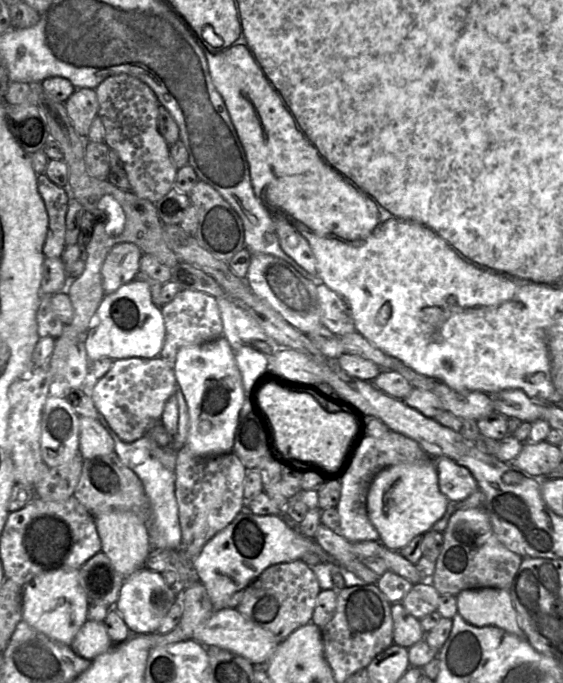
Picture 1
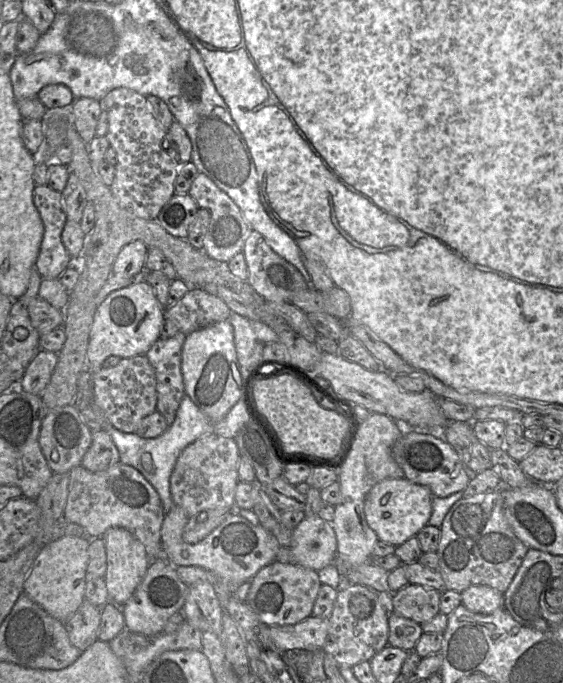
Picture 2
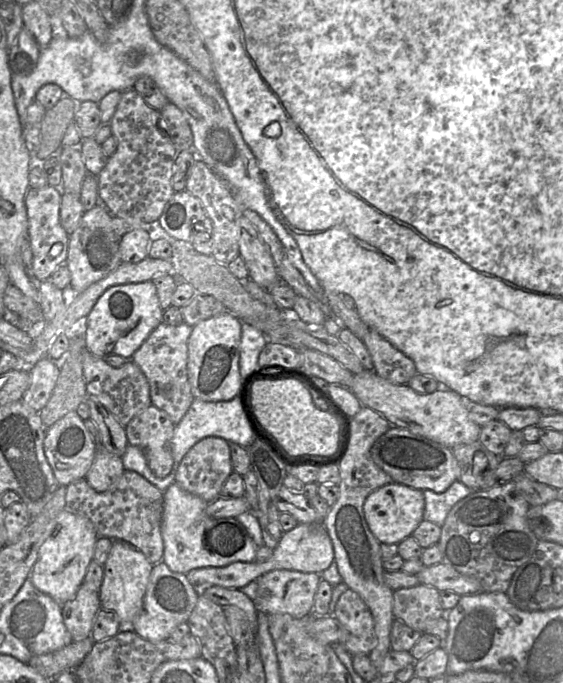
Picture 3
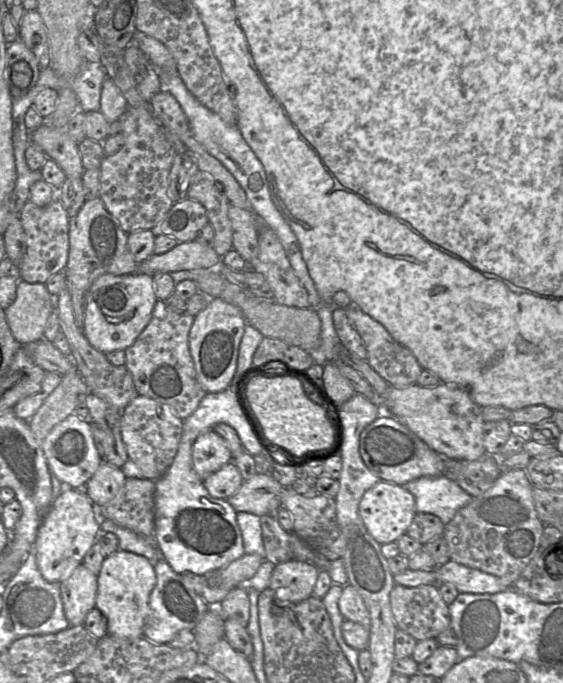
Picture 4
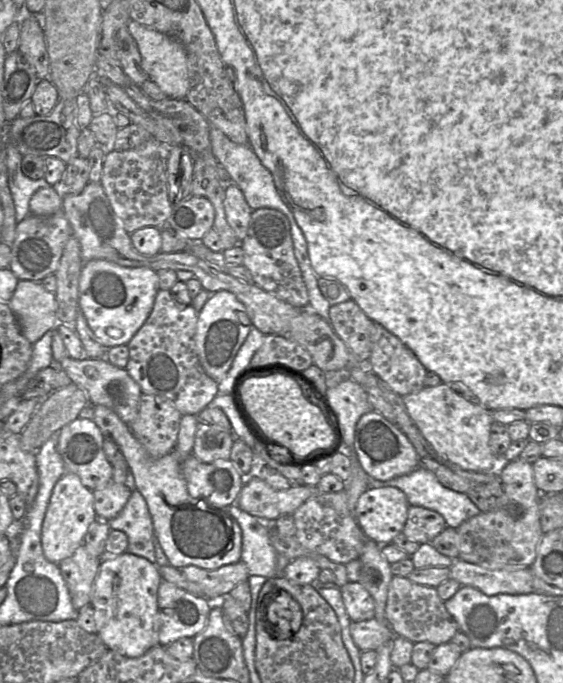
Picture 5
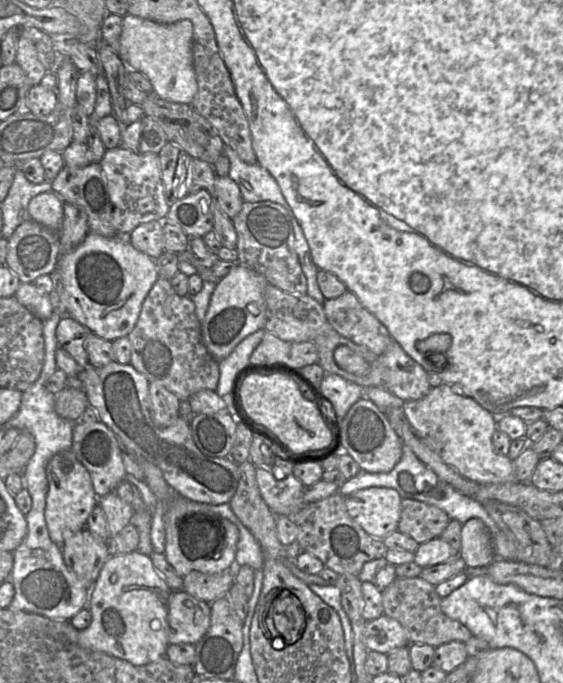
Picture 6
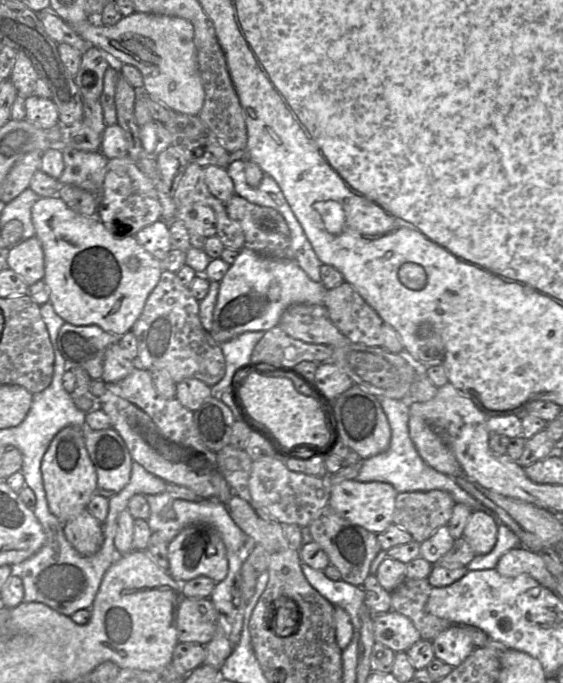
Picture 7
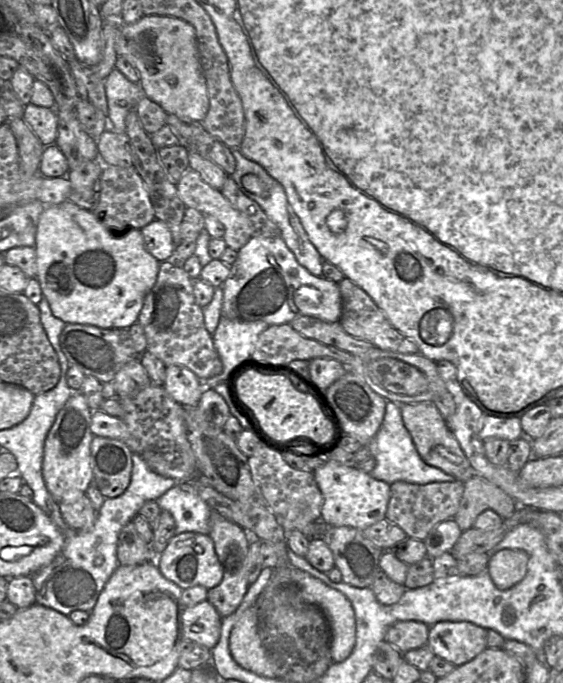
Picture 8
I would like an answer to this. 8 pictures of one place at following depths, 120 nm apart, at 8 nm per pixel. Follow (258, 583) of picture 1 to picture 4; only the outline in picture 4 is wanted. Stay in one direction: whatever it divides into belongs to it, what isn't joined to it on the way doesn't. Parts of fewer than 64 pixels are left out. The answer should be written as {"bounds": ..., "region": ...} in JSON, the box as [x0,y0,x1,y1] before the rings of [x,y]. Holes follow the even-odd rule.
{"bounds":[269,560,319,602],"region":[[[289,560],[280,563],[273,569],[269,588],[280,600],[302,602],[314,595],[319,571],[311,562]]]}

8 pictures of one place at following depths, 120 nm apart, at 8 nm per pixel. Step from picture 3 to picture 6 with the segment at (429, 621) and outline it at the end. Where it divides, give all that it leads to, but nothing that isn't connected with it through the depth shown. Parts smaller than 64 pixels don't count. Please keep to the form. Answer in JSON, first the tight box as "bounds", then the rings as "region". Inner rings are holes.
{"bounds":[382,577,472,648],"region":[[[397,577],[382,590],[383,613],[402,625],[410,644],[427,644],[436,648],[451,641],[465,643],[472,637],[472,633],[459,621],[447,617],[440,608],[440,601],[435,586],[420,577]]]}

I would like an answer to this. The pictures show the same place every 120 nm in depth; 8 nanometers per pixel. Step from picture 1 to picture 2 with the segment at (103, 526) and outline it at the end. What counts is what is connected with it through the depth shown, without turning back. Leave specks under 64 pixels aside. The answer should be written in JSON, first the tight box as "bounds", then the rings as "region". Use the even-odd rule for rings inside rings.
{"bounds":[101,528,150,607],"region":[[[110,528],[101,538],[106,550],[104,576],[109,599],[121,607],[132,596],[150,565],[144,545],[123,528]]]}

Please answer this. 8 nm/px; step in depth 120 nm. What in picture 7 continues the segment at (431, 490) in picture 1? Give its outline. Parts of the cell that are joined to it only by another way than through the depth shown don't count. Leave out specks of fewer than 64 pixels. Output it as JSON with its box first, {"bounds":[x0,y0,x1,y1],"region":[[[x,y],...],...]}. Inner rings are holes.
{"bounds":[328,480,398,534],"region":[[[344,480],[329,486],[328,507],[341,517],[364,529],[379,534],[392,524],[398,492],[389,483]]]}

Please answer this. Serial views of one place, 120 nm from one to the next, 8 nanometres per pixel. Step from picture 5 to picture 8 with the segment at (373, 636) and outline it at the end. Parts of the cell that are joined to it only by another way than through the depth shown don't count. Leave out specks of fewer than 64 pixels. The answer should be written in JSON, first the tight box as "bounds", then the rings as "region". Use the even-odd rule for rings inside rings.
{"bounds":[384,621,430,654],"region":[[[400,621],[389,627],[384,641],[402,654],[427,645],[430,626],[418,621]]]}

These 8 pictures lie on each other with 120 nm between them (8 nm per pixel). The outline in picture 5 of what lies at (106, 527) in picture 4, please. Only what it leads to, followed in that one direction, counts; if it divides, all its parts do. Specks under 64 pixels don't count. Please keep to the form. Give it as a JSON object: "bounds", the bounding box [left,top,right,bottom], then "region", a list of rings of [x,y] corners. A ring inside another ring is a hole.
{"bounds":[109,490,155,563],"region":[[[134,490],[121,512],[109,521],[111,529],[124,532],[128,538],[126,552],[155,563],[153,522],[142,494]]]}

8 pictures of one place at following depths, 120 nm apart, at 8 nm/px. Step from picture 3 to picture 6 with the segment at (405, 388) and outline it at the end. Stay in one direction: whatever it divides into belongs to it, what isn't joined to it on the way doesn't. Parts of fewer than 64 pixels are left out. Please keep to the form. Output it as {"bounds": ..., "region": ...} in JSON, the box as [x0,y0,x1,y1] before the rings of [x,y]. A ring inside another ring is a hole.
{"bounds":[403,383,517,484],"region":[[[442,383],[419,400],[405,401],[403,412],[419,437],[463,477],[479,484],[517,482],[513,461],[507,455],[497,454],[492,445],[498,417],[473,398],[458,394],[453,386]]]}

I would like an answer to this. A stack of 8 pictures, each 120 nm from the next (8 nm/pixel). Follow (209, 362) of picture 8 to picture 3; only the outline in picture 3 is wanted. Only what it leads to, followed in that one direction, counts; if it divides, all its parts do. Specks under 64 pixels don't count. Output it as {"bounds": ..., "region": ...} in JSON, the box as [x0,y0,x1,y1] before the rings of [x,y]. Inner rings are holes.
{"bounds":[133,322,194,425],"region":[[[185,322],[177,326],[161,323],[133,354],[135,362],[146,376],[151,403],[168,414],[177,425],[194,400],[188,380],[188,340],[193,326]]]}

